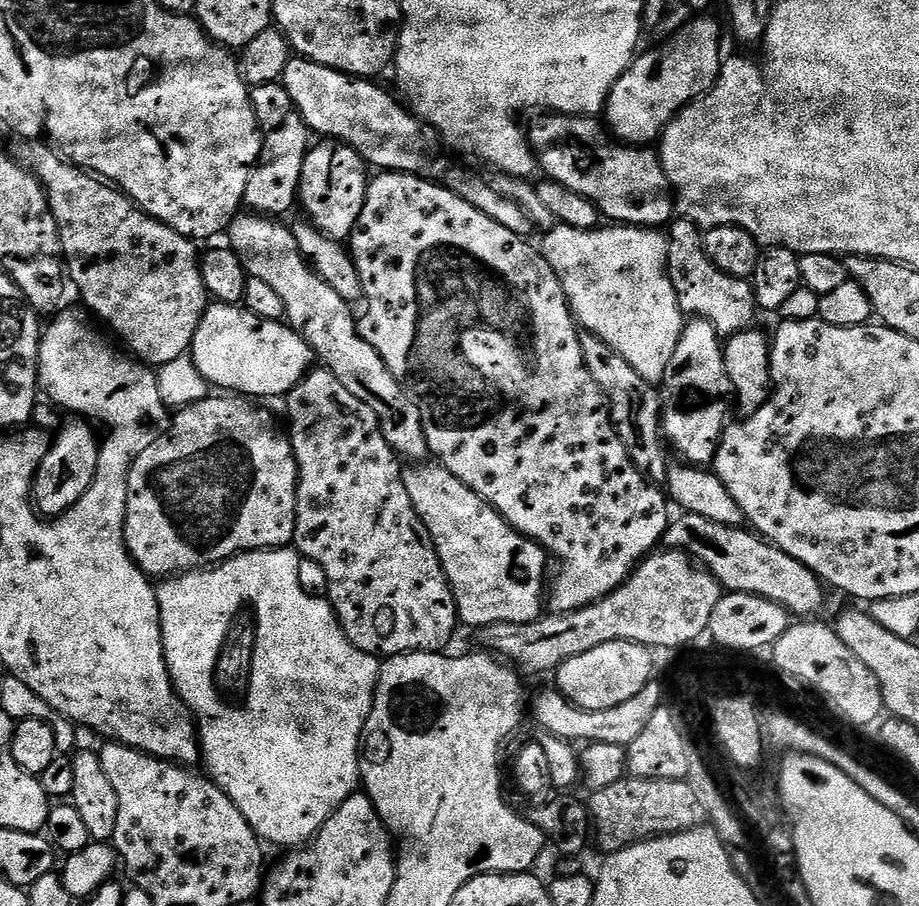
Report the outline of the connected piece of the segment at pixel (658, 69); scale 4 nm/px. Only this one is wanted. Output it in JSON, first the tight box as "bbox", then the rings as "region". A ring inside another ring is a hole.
{"bbox":[606,14,722,146],"region":[[[712,14],[693,15],[691,17],[693,20],[689,24],[682,25],[669,38],[668,44],[662,45],[660,49],[652,48],[649,52],[641,51],[629,63],[625,72],[616,79],[606,105],[606,117],[608,116],[606,124],[615,139],[633,146],[651,145],[659,141],[669,122],[679,116],[687,104],[693,104],[700,97],[707,96],[712,91],[720,77],[722,55],[720,56],[720,24],[714,17],[708,15]]]}

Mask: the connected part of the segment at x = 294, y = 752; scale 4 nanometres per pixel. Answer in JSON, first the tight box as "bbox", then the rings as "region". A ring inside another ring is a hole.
{"bbox":[156,547,381,850],"region":[[[291,547],[262,548],[259,552],[242,552],[239,556],[232,556],[215,566],[181,571],[165,579],[161,584],[164,585],[156,588],[156,601],[160,607],[160,629],[164,639],[164,657],[168,663],[168,673],[182,702],[188,705],[192,715],[196,717],[202,758],[206,764],[208,762],[207,771],[211,779],[219,784],[220,789],[234,802],[234,806],[238,806],[238,810],[250,821],[252,829],[256,831],[261,841],[277,840],[284,850],[309,843],[317,830],[336,813],[338,806],[342,806],[342,802],[346,802],[346,798],[350,798],[353,792],[361,787],[360,746],[364,739],[364,727],[372,713],[381,661],[369,652],[358,650],[358,646],[350,643],[331,603],[323,595],[313,595],[307,591],[302,583],[302,557]],[[241,601],[253,601],[260,611],[260,618],[258,618],[258,624],[261,624],[260,649],[256,655],[256,684],[252,684],[250,689],[252,700],[248,700],[248,708],[224,708],[224,704],[220,704],[220,696],[216,696],[216,688],[212,688],[212,660],[216,660],[216,648],[220,648],[220,640],[224,640],[224,632],[227,632],[232,613],[236,611],[237,604]]]}

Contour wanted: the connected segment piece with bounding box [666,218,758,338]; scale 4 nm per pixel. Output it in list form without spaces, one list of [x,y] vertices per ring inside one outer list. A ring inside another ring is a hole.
[[[673,219],[666,235],[668,277],[685,317],[710,322],[710,326],[714,326],[714,330],[722,338],[749,331],[755,325],[752,323],[756,320],[756,312],[758,313],[756,292],[751,283],[726,274],[710,260],[704,249],[704,232],[692,220]]]

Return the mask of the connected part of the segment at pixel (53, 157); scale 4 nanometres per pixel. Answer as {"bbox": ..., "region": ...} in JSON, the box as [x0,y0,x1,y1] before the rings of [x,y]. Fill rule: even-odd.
{"bbox":[31,142,210,366],"region":[[[40,142],[33,143],[31,148],[31,167],[48,194],[50,210],[58,222],[62,256],[85,306],[98,319],[105,320],[124,339],[123,347],[141,362],[159,366],[185,355],[192,347],[198,322],[210,303],[208,287],[200,273],[202,256],[199,251],[196,253],[197,241],[155,220],[142,211],[127,192],[121,192],[109,181],[72,163],[59,151]]]}

